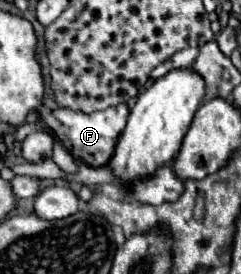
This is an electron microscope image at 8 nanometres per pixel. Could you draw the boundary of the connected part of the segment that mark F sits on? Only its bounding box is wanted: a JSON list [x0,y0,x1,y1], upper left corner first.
[40,104,128,166]

